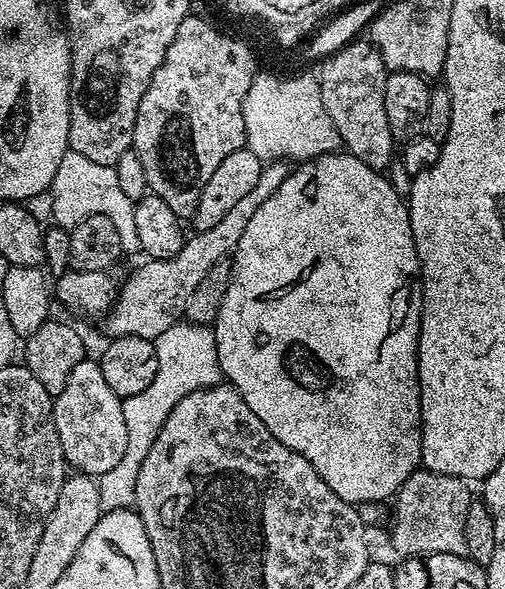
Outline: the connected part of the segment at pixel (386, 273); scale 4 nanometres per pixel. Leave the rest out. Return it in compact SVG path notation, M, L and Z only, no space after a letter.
M345 149L299 162L280 189L252 213L252 221L248 221L232 252L228 293L224 293L224 305L220 305L220 313L212 324L225 382L238 390L240 397L244 397L244 405L264 421L264 429L268 429L280 445L288 445L288 449L300 453L300 457L324 477L336 497L355 505L381 504L382 499L389 500L397 495L404 481L419 470L422 462L422 406L418 384L418 334L422 324L420 268L407 200L403 192L401 195L382 175L385 174L379 168L364 165L360 157Z

